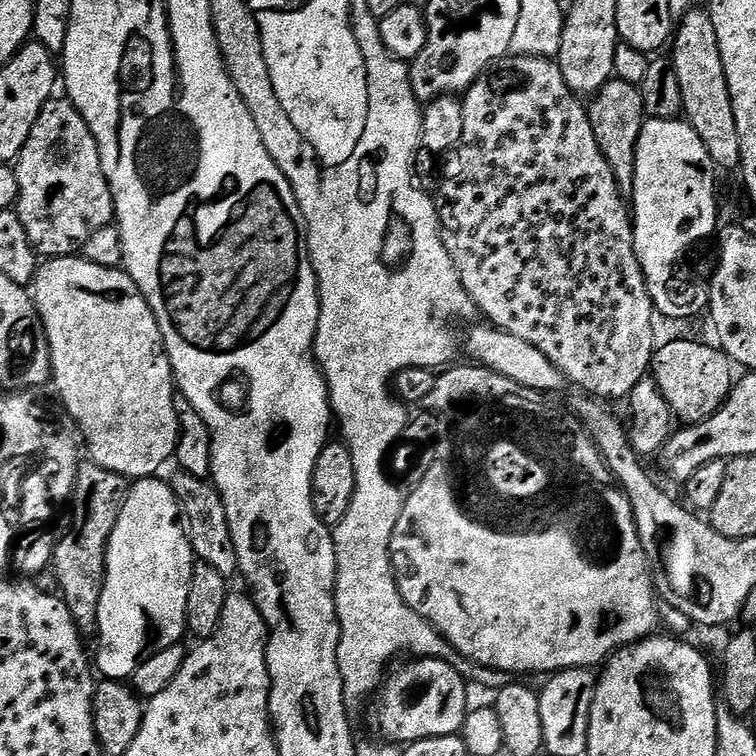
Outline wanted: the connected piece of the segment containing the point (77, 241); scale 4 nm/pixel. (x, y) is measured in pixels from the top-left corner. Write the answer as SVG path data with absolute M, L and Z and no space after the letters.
M53 98L46 102L46 106L42 106L42 114L38 114L38 122L34 122L34 130L30 130L30 138L26 138L26 146L22 146L20 156L14 161L14 167L20 191L14 210L22 218L22 226L26 226L26 234L41 257L79 253L90 234L95 234L102 230L102 226L113 223L116 203L112 197L112 187L108 184L102 168L98 142L86 118L82 118L71 100Z

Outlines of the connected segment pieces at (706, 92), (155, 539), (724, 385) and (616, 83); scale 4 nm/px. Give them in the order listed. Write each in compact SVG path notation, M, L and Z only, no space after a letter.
M703 7L693 8L678 20L678 27L671 41L670 59L684 91L683 115L692 129L706 142L710 158L717 169L739 169L742 142L738 138L738 126L734 122L734 106L730 98L730 86L726 82L726 70L722 66L722 54L718 50L718 34L714 34L714 22Z
M160 479L137 480L131 485L122 514L118 514L114 534L110 534L106 550L106 582L102 602L98 602L96 623L100 649L94 652L94 664L99 675L109 680L127 681L136 673L138 666L146 662L146 658L154 658L158 650L179 644L186 636L186 602L190 598L194 553L182 519L180 501L172 492L171 483Z
M668 340L657 347L650 369L651 379L656 381L670 406L673 417L683 425L697 424L710 417L721 407L734 383L734 361L715 343L703 344L700 340Z
M615 78L608 80L602 86L602 90L591 97L587 110L590 126L594 130L594 138L606 162L610 162L610 170L614 170L614 178L618 182L620 191L625 194L631 193L636 169L636 147L646 119L639 87Z

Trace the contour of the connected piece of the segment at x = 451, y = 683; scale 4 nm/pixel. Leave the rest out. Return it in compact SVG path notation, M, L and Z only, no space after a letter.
M422 656L409 661L409 664L397 663L379 689L380 704L373 706L372 720L380 727L384 735L381 737L407 746L415 740L457 735L464 727L464 717L470 708L461 669L438 656Z

